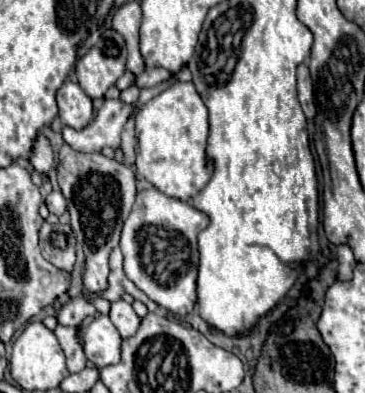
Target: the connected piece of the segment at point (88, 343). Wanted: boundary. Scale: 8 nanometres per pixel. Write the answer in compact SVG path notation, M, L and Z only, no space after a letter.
M98 316L82 330L86 358L100 370L120 362L120 334L108 316Z

